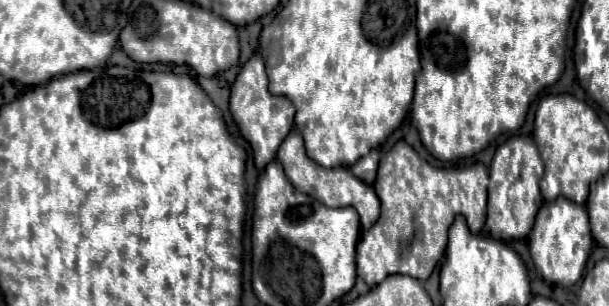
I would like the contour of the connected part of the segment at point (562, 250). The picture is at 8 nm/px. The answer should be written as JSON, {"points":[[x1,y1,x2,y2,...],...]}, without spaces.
{"points":[[559,196,555,202,547,202,541,206,535,226,529,234,529,250,535,270,543,276,547,284,559,284,565,288,573,286,585,270,591,248,593,248,593,236,585,206,567,202,567,198,563,196]]}

